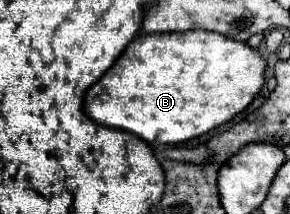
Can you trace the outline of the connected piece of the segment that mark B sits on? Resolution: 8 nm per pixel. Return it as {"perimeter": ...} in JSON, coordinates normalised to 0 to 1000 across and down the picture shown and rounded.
{"perimeter":[[[731,145],[538,154],[462,182],[393,322],[379,322],[297,435],[297,528],[359,593],[421,603],[510,668],[607,678],[690,640],[834,528],[910,407],[917,276],[848,201],[779,182]]]}

